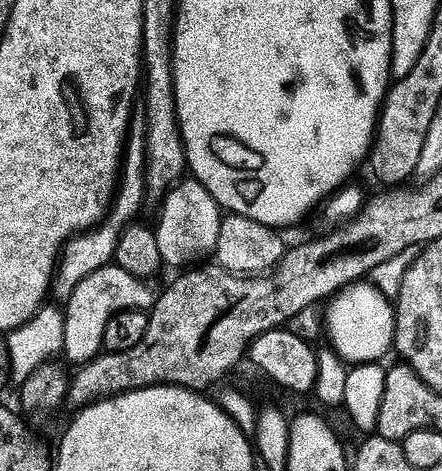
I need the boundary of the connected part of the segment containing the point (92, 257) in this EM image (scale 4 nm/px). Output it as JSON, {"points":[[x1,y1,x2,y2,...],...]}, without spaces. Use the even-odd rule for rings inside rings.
{"points":[[129,164,124,170,121,170,121,183,118,187,119,200,112,203,106,217,94,229,90,229,80,236,74,237,68,242,62,251,62,256,58,263,58,270,55,274,55,281,52,286,54,297,61,299,61,302,67,302,75,292,79,282,83,282,83,278,89,277,95,270,110,267,117,255,119,238,123,232,134,223,143,204,147,202,147,180,146,169,139,168,135,170,134,166]]}

